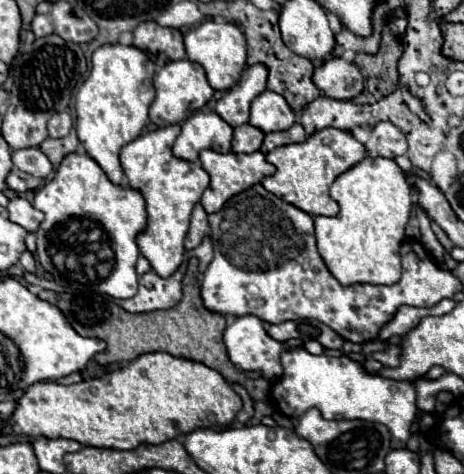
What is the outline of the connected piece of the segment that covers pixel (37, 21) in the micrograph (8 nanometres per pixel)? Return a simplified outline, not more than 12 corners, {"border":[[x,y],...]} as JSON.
{"border":[[37,14],[31,24],[35,36],[53,34],[49,16]]}

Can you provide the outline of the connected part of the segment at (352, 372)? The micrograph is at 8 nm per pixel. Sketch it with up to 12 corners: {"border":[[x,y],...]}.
{"border":[[279,356],[277,408],[299,418],[381,422],[405,448],[417,416],[411,382],[363,360]]}

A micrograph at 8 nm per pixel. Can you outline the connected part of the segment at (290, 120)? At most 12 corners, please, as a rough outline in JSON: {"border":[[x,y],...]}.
{"border":[[265,90],[251,102],[249,124],[265,134],[287,130],[295,112]]}

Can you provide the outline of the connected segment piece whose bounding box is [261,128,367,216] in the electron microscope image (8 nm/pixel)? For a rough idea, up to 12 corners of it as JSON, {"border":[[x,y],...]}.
{"border":[[325,128],[271,150],[267,192],[313,216],[337,216],[333,180],[367,156]]}

